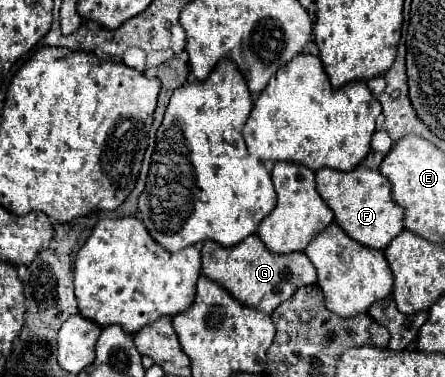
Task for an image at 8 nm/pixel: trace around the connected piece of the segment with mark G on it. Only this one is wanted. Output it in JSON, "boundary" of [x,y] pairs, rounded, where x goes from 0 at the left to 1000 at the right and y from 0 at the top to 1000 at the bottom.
{"boundary":[[[560,623],[524,655],[501,655],[483,639],[461,639],[452,660],[456,729],[501,756],[546,809],[609,830],[627,804],[645,798],[672,761],[703,756],[712,719],[681,666],[663,671],[613,671],[578,623]]]}

